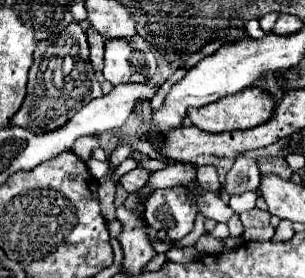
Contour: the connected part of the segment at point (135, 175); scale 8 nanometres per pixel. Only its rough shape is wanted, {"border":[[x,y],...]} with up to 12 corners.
{"border":[[137,167],[119,179],[127,193],[147,183],[151,171]]}

